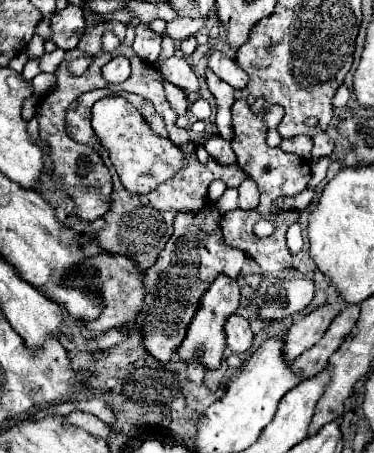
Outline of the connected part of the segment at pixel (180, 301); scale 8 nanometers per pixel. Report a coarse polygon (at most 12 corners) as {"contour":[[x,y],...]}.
{"contour":[[216,204],[178,214],[144,274],[134,326],[170,362],[218,274],[244,252],[224,244]]}

